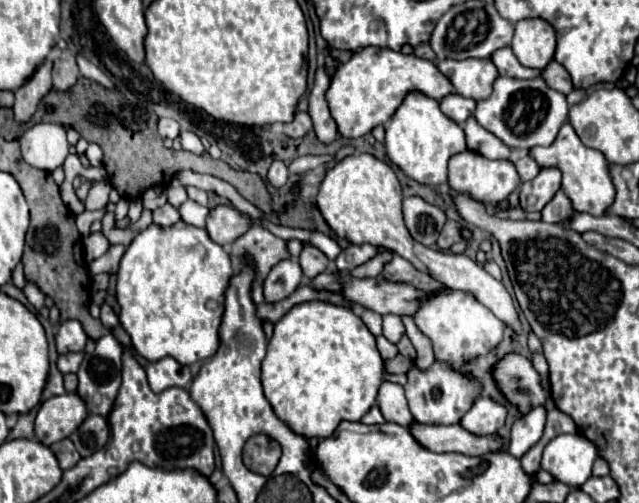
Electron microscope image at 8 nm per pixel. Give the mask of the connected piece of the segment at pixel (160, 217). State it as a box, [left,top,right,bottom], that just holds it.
[152,203,180,227]

